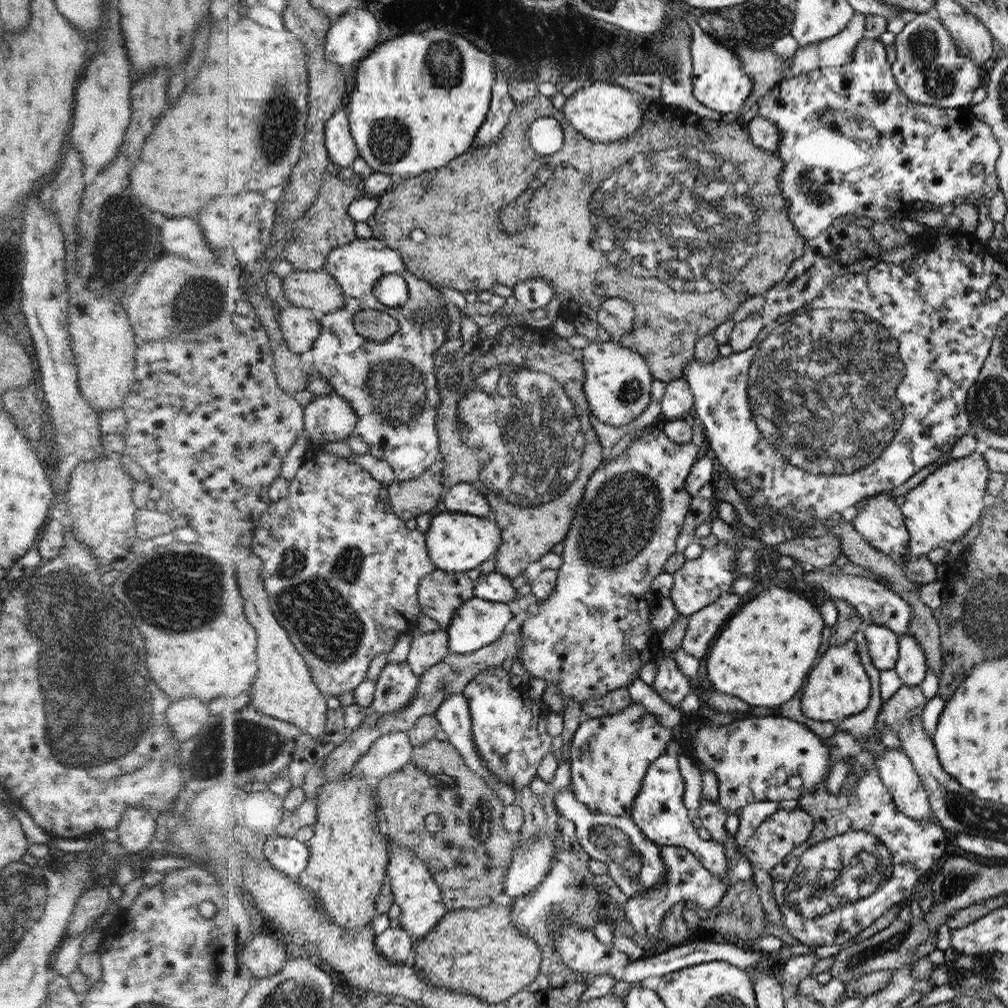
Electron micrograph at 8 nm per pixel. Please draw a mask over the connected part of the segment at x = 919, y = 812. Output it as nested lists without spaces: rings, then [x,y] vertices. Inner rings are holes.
[[[885,748],[877,757],[877,767],[883,783],[896,792],[898,813],[916,821],[935,821],[927,789],[918,780],[915,765],[904,750]]]

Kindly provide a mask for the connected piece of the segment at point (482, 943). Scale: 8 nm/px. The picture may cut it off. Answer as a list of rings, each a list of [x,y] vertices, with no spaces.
[[[492,904],[486,905],[480,908],[472,909],[453,909],[442,920],[441,923],[429,932],[423,939],[417,942],[417,957],[415,958],[415,967],[421,970],[421,976],[425,978],[430,984],[437,986],[438,988],[447,988],[448,990],[455,990],[456,992],[465,992],[472,996],[477,996],[480,1000],[487,1002],[488,1004],[496,1004],[498,1002],[504,1002],[514,996],[517,992],[524,990],[539,974],[540,965],[543,962],[543,954],[540,951],[540,946],[532,940],[530,936],[526,936],[516,928],[511,921],[511,907]]]

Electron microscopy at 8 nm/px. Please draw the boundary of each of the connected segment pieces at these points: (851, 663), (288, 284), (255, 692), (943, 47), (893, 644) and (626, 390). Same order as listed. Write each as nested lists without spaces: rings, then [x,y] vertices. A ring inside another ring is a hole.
[[[854,638],[848,639],[843,645],[830,643],[826,648],[828,650],[820,656],[820,664],[816,664],[816,672],[808,676],[808,688],[802,692],[800,708],[809,719],[839,723],[866,709],[870,702],[870,680],[860,664]]]
[[[325,268],[318,271],[296,271],[284,278],[285,298],[279,300],[282,307],[301,306],[314,309],[321,315],[328,315],[344,308],[347,303],[347,294],[339,280]]]
[[[252,551],[242,555],[239,561],[240,582],[248,618],[259,632],[260,675],[242,707],[254,709],[266,716],[297,724],[304,733],[320,739],[328,728],[328,699],[312,677],[306,657],[299,651],[291,633],[279,621],[272,610],[271,596],[263,579],[265,562]]]
[[[934,12],[916,13],[916,17],[910,20],[899,34],[895,34],[894,48],[896,48],[896,60],[892,65],[892,72],[895,72],[899,88],[912,101],[940,108],[966,107],[970,104],[974,88],[980,84],[982,68],[978,66],[976,59],[967,57],[960,51],[948,28]]]
[[[866,624],[866,644],[872,664],[878,671],[895,668],[899,658],[899,635],[878,624]]]
[[[614,341],[590,342],[583,352],[583,391],[589,410],[600,422],[624,426],[636,420],[650,404],[650,382],[647,359],[639,352]]]

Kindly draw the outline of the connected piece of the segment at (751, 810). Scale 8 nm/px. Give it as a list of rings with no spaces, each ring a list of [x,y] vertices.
[[[760,802],[740,809],[739,827],[735,834],[737,850],[743,851],[748,839],[754,834],[760,823],[766,821],[772,814],[775,814],[778,808],[780,808],[780,803]]]

